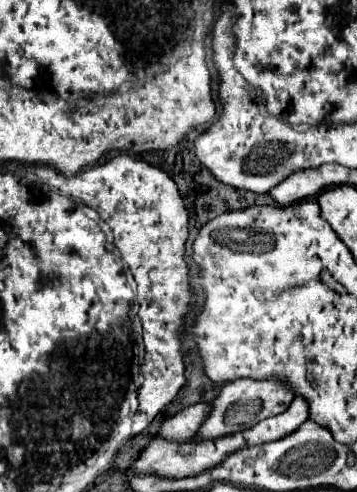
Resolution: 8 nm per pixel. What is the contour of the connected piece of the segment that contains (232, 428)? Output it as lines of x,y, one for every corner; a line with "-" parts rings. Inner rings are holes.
237,379
235,383
227,383
219,391
219,395
209,401
207,419
195,433
193,441
219,439
225,435
233,435
237,431
245,431
245,429
257,425
261,419
283,413
291,401
293,401
291,395
287,395
287,391
283,391
283,387
279,387
279,383
271,383
271,379
267,383
255,383
255,379

